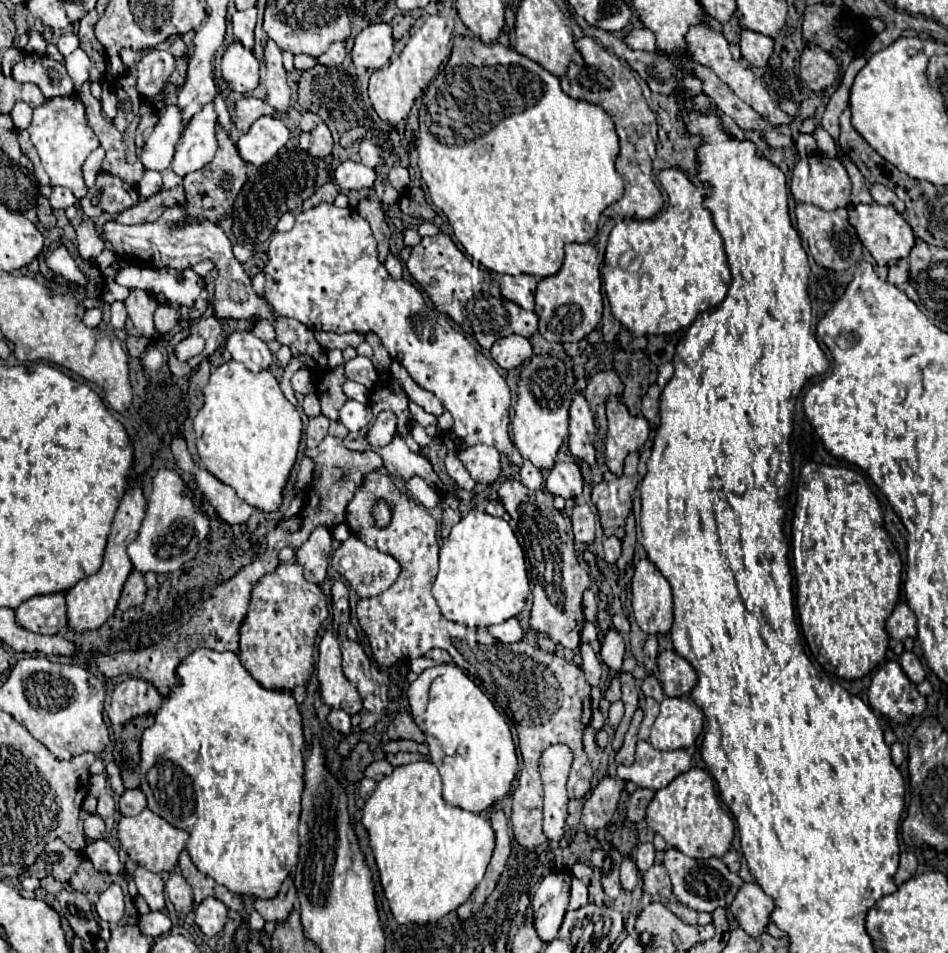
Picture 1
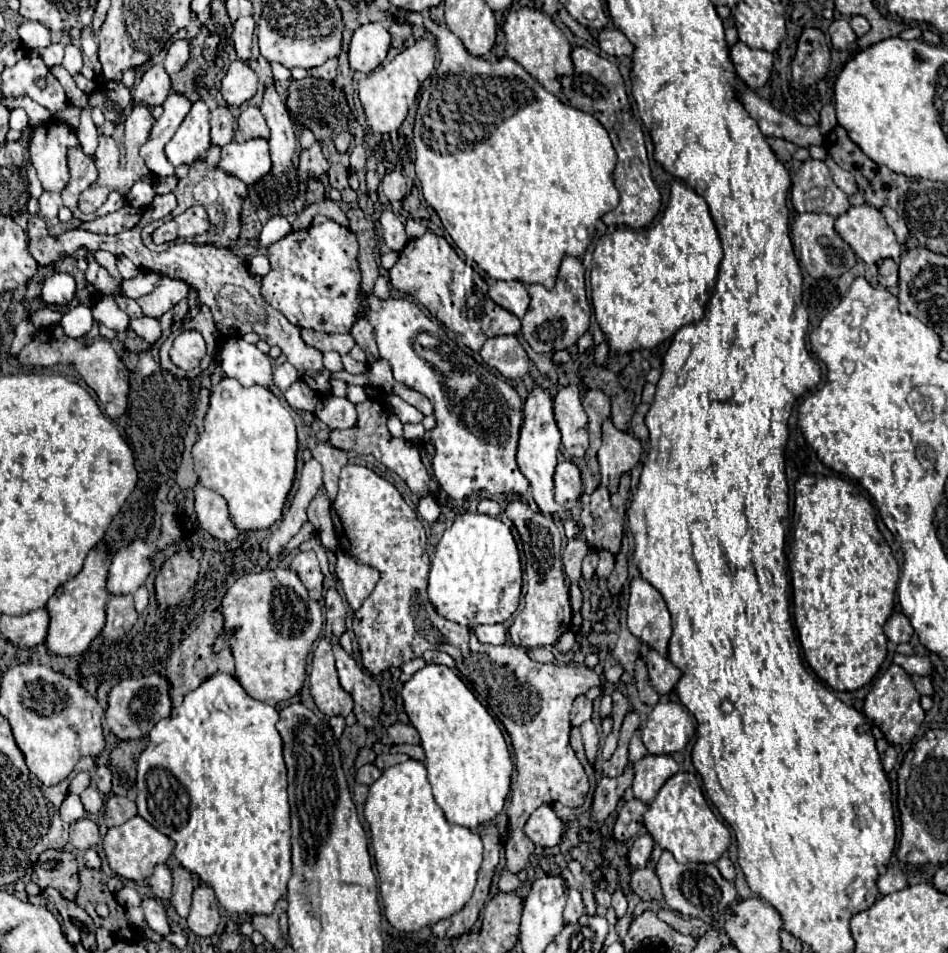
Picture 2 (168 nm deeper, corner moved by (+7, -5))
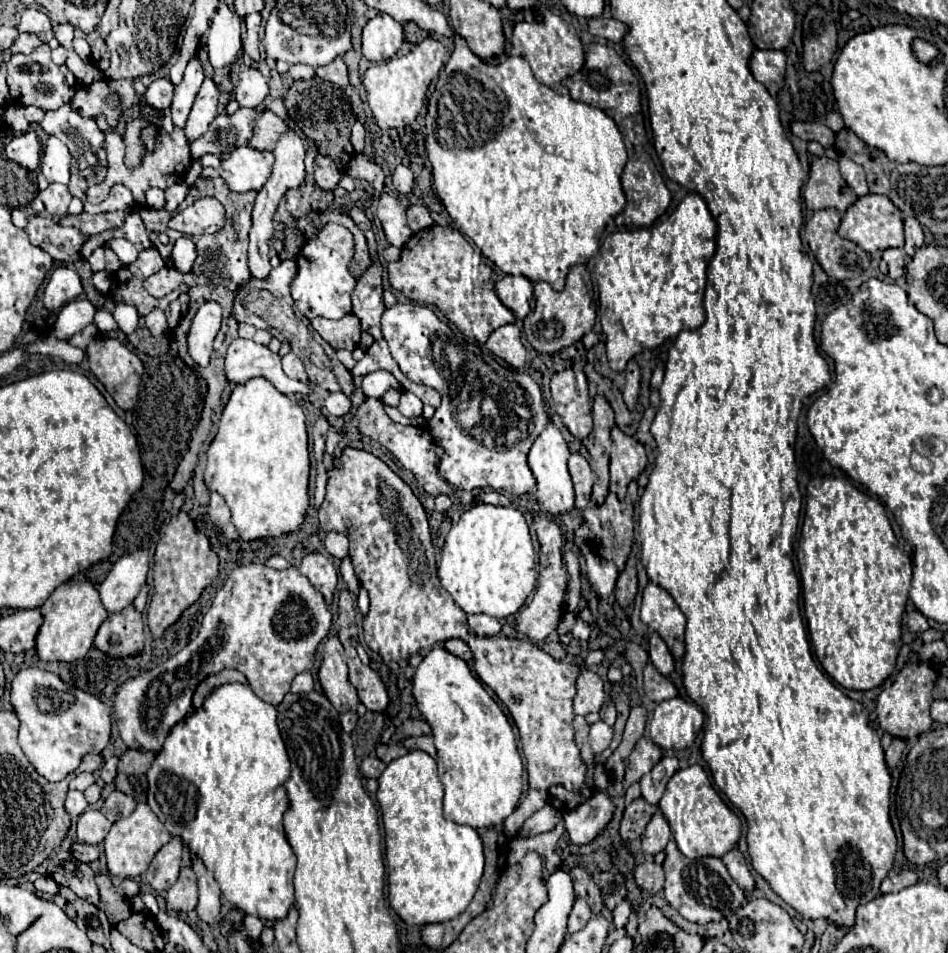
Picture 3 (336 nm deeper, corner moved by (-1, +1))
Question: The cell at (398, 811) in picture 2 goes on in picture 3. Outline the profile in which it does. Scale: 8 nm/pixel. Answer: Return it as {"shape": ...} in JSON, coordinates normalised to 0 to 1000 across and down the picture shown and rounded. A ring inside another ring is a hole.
{"shape":[[[434,788],[417,799],[412,799],[408,803],[408,807],[402,811],[400,820],[400,828],[398,828],[398,841],[402,847],[402,855],[404,855],[404,868],[406,868],[406,901],[408,901],[408,914],[410,914],[410,950],[417,954],[417,958],[429,969],[429,971],[450,971],[450,969],[465,969],[465,966],[474,966],[478,962],[482,962],[484,958],[488,958],[493,954],[493,950],[497,948],[507,918],[509,918],[509,908],[512,908],[512,899],[509,899],[509,882],[505,878],[505,874],[495,868],[495,866],[482,866],[474,859],[467,857],[467,824],[461,815],[461,801],[457,794],[453,794],[448,788]]]}

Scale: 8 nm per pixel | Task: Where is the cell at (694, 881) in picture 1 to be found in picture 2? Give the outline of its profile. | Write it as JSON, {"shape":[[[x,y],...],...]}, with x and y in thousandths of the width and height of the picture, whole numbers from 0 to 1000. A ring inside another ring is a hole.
{"shape":[[[699,893],[691,914],[693,914],[693,920],[697,924],[699,941],[701,941],[704,950],[723,962],[754,964],[777,943],[775,929],[767,922],[761,922],[761,916],[752,906],[748,906],[748,908],[746,906],[723,906],[723,908],[718,908],[712,903],[712,899],[706,893]]]}

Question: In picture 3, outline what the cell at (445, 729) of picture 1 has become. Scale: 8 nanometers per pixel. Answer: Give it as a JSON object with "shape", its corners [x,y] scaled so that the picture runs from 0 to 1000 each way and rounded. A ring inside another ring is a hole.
{"shape":[[[459,679],[440,700],[436,731],[457,767],[463,817],[469,826],[469,859],[499,870],[531,864],[550,836],[552,801],[528,742],[499,710],[493,696],[467,679]]]}

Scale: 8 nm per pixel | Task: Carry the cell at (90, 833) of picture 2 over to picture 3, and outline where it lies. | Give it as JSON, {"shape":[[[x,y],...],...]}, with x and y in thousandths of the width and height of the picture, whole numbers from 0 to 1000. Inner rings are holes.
{"shape":[[[92,849],[90,853],[83,855],[81,878],[85,885],[102,887],[111,880],[115,870],[117,870],[117,864],[111,859],[111,855],[104,849]]]}

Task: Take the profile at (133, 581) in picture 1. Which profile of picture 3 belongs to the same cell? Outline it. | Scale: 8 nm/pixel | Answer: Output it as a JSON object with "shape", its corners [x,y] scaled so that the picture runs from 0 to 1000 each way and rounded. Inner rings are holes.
{"shape":[[[136,635],[126,643],[117,643],[100,668],[100,679],[117,689],[142,687],[151,681],[151,647]]]}

